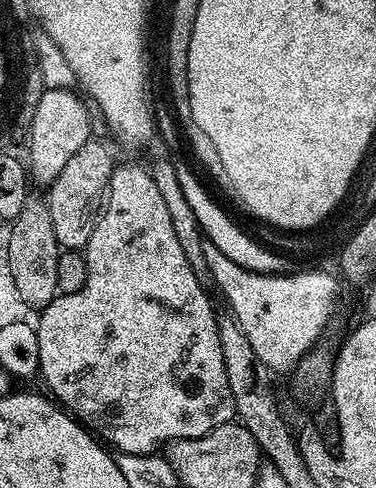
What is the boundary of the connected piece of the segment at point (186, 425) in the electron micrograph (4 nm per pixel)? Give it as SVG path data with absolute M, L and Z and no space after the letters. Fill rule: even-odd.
M118 164L114 168L101 215L95 223L95 231L91 231L91 239L85 244L83 252L87 263L87 283L83 283L83 287L71 295L56 296L48 306L40 310L36 327L39 339L37 367L40 380L45 380L46 387L50 389L48 392L86 429L96 434L106 446L112 447L116 452L156 454L170 441L202 437L207 435L207 431L234 420L233 397L219 343L218 310L213 310L213 301L209 298L208 291L201 286L202 278L195 271L191 271L191 263L187 263L187 258L183 255L178 237L175 235L174 225L171 224L170 212L167 211L159 188L155 185L155 179L144 164L142 166Z

